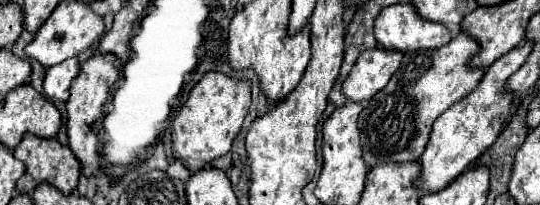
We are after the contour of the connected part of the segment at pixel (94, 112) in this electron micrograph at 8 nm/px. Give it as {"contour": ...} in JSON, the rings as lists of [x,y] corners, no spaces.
{"contour":[[[93,54],[91,58],[81,62],[79,76],[71,84],[71,98],[67,100],[67,138],[69,148],[79,158],[83,174],[91,176],[99,168],[99,140],[95,134],[95,126],[103,120],[103,104],[109,98],[109,90],[119,80],[119,58],[115,54]]]}

